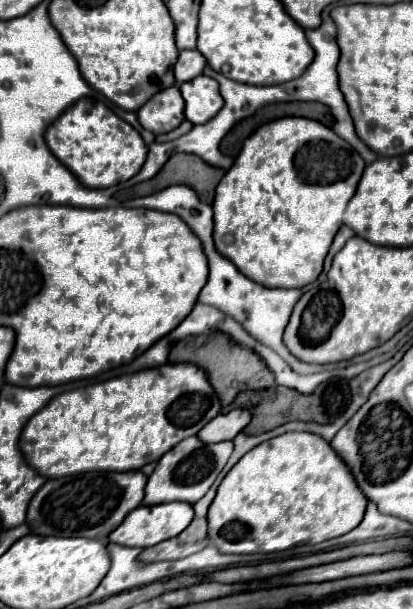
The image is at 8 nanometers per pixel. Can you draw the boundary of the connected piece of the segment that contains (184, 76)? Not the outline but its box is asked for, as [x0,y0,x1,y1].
[173,49,205,85]

